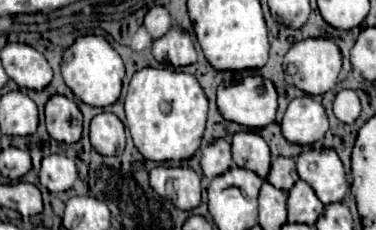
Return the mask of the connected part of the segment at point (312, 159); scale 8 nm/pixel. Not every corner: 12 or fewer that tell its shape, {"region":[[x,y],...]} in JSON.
{"region":[[306,148],[298,176],[322,204],[342,202],[350,190],[338,154]]}

